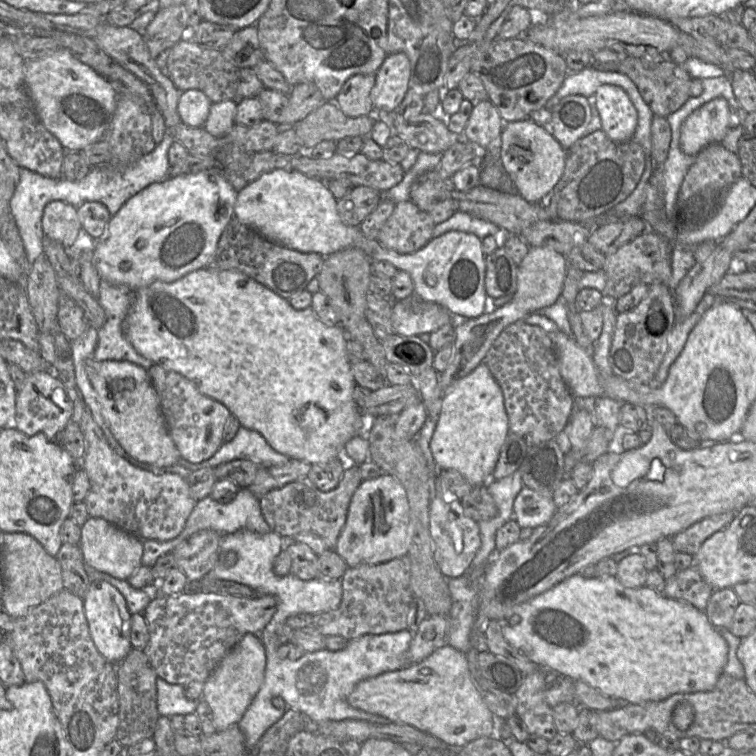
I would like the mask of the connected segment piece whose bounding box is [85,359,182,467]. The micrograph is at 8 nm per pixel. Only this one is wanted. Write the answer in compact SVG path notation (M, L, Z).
M93 359L86 360L85 369L98 394L103 417L124 451L132 458L155 467L177 465L182 459L181 454L169 434L148 371L128 361Z

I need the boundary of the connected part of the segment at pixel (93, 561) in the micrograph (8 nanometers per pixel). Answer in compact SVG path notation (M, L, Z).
M89 517L81 526L79 547L86 565L118 579L127 579L140 567L143 541L137 536L99 517Z

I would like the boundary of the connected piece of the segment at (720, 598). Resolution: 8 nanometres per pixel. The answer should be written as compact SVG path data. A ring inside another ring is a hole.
M733 588L713 590L704 611L715 628L729 628L739 604Z

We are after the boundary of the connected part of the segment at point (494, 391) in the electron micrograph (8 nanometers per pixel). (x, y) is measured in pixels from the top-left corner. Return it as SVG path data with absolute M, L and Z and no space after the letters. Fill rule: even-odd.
M485 362L456 381L441 398L430 449L438 470L454 469L473 486L486 485L498 461L500 449L509 434L509 421L503 392Z

